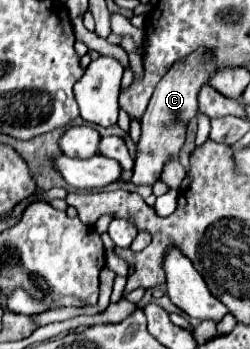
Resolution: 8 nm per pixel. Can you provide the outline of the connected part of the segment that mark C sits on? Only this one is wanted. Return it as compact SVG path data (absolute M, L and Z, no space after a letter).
M200 47L176 65L160 79L156 85L152 99L142 115L142 135L136 147L136 165L134 165L134 185L154 185L162 169L168 161L176 161L180 155L180 149L186 141L186 125L188 121L198 113L198 101L196 95L200 91L200 85L204 85L214 73L216 73L216 55L210 47Z

